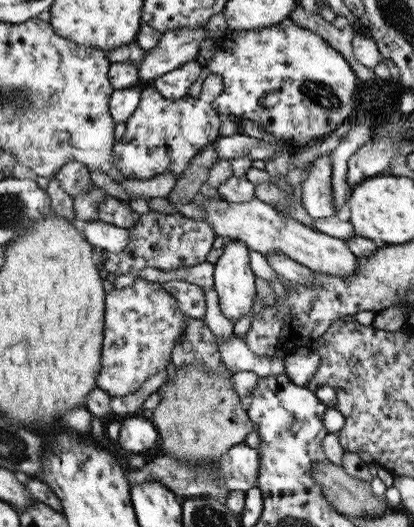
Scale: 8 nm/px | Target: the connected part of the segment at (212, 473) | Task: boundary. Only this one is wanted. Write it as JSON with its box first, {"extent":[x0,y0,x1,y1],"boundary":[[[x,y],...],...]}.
{"extent":[127,443,259,503],"boundary":[[[247,443],[233,445],[229,453],[221,456],[219,460],[211,462],[189,462],[189,460],[177,460],[171,456],[159,456],[142,468],[131,469],[127,473],[127,480],[132,485],[142,483],[143,480],[159,480],[170,491],[176,493],[178,502],[184,497],[209,497],[221,503],[226,503],[228,496],[235,491],[247,492],[253,487],[258,487],[259,480],[259,452]]]}

